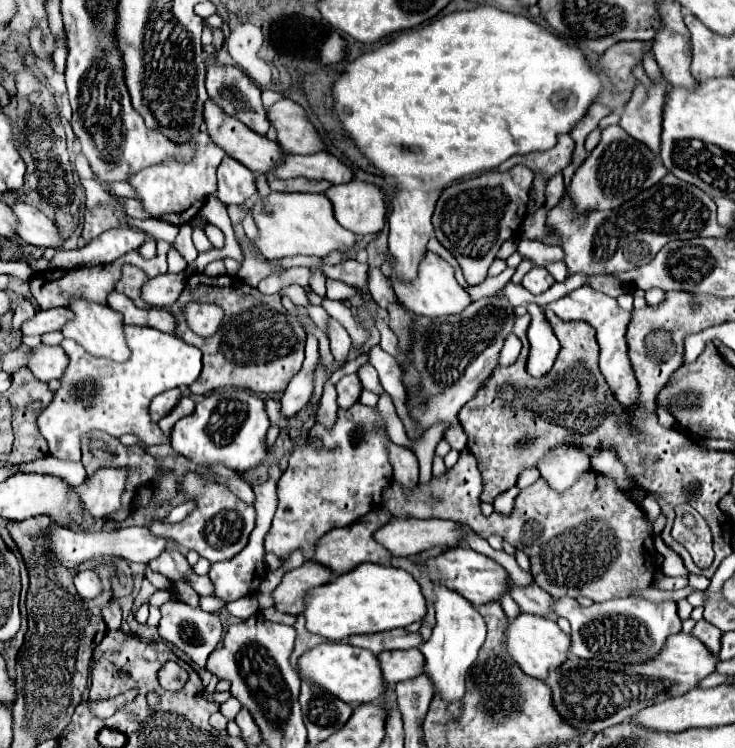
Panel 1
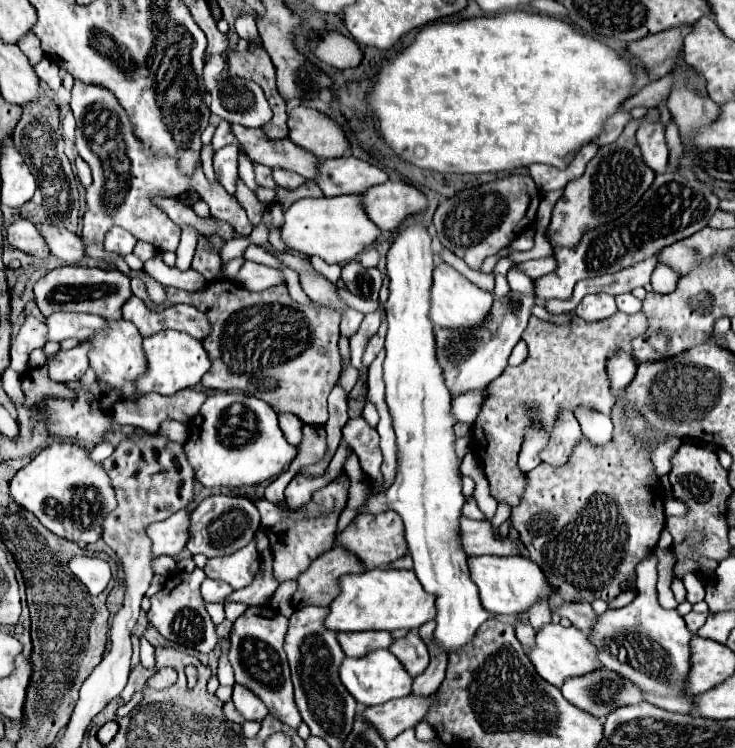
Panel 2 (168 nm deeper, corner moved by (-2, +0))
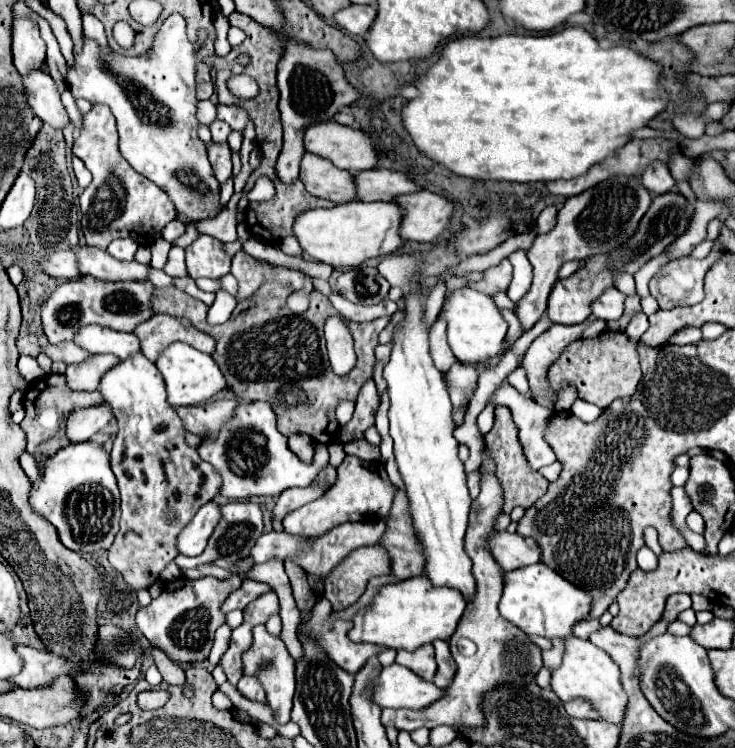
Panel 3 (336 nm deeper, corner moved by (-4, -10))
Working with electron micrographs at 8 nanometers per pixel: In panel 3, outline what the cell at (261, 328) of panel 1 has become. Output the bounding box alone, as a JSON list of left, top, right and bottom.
[153,282,389,444]

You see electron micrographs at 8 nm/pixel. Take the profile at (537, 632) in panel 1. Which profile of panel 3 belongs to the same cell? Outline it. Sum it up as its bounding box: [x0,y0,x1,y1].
[551,636,627,726]

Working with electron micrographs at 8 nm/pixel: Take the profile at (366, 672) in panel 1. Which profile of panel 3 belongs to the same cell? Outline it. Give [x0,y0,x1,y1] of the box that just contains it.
[373,664,445,710]

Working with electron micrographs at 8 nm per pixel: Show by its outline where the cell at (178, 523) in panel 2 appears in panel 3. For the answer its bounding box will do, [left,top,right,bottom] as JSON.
[177,502,221,556]

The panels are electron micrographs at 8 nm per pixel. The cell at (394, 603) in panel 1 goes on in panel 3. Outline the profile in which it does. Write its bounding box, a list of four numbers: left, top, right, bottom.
[349,576,465,652]

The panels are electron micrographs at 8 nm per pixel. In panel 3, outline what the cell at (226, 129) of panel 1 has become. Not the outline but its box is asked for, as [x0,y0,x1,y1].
[301,154,355,204]

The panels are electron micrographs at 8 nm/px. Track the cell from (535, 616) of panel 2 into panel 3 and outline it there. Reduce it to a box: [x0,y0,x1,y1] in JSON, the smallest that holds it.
[543,638,563,672]

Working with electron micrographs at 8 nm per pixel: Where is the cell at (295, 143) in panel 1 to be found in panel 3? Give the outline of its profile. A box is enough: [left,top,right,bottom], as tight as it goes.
[305,120,379,172]

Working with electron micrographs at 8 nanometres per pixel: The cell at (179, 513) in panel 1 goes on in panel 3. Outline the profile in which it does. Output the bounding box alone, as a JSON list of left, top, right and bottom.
[199,400,329,500]

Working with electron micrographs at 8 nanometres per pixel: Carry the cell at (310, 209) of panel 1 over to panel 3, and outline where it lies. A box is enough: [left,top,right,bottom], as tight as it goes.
[295,202,405,268]

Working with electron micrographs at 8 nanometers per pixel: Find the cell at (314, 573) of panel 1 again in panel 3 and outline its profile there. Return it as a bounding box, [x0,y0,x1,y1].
[325,546,391,610]

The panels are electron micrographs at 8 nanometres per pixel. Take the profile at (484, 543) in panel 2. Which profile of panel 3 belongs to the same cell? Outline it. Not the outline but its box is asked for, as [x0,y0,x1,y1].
[489,532,541,572]

